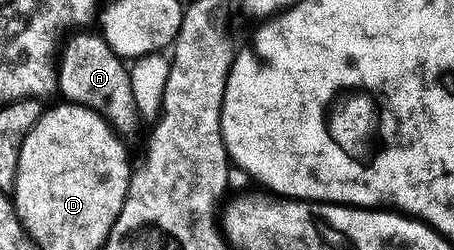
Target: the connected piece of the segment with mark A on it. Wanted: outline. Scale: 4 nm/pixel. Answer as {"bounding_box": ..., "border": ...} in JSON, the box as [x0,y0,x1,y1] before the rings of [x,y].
{"bounding_box":[58,33,142,137],"border":[[[76,33],[71,36],[72,40],[68,44],[63,44],[62,50],[58,55],[58,91],[67,102],[77,103],[98,114],[111,125],[112,130],[121,137],[132,135],[136,131],[136,126],[142,123],[139,111],[136,110],[136,98],[132,88],[132,77],[129,68],[124,67],[120,60],[121,56],[105,41],[103,34],[84,35],[88,33]]]}

